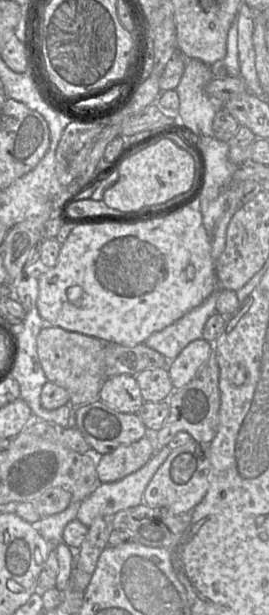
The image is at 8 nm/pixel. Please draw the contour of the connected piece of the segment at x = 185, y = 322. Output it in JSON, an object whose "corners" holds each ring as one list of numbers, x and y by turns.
{"corners":[[218,287,200,305,161,331,153,333,144,344,174,360,189,343,202,338,208,318,216,313,218,290,224,289]]}

